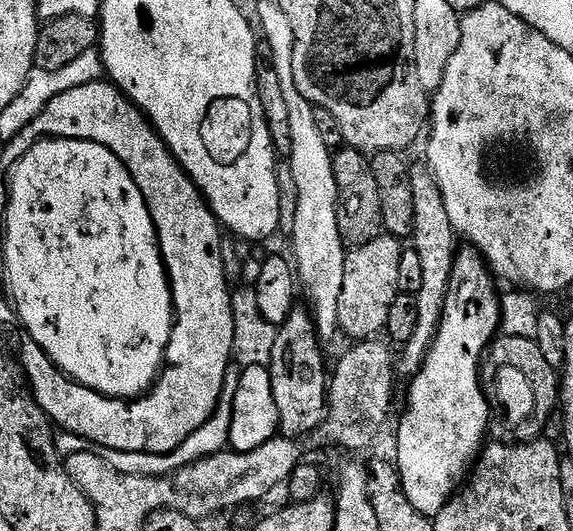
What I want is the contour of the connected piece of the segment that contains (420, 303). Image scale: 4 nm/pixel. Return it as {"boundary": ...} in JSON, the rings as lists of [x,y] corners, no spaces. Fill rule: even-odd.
{"boundary":[[[419,165],[411,170],[412,197],[416,201],[416,217],[414,218],[414,233],[412,236],[412,250],[420,253],[421,284],[416,301],[416,329],[412,337],[401,348],[402,356],[396,359],[396,371],[399,376],[413,377],[422,367],[426,360],[426,354],[430,351],[431,344],[438,332],[438,326],[442,320],[444,301],[452,269],[454,268],[454,256],[456,254],[456,236],[454,226],[448,221],[448,213],[444,209],[444,201],[440,197],[440,189],[436,185],[434,176],[430,174],[425,166]]]}

